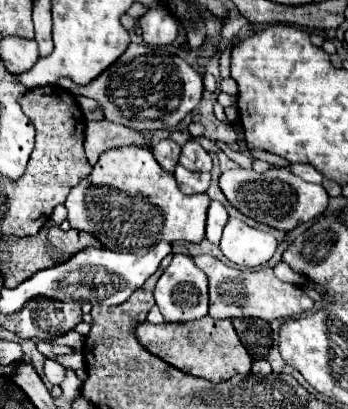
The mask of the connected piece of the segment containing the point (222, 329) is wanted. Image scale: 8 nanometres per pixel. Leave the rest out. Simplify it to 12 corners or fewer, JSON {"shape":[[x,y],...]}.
{"shape":[[230,320],[142,322],[140,344],[210,382],[250,374]]}

